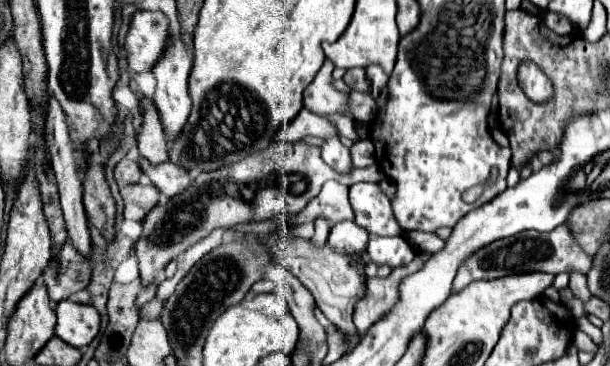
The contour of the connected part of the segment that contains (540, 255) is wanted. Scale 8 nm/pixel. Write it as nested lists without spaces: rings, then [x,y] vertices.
[[[566,223],[556,227],[556,231],[550,231],[548,235],[540,235],[538,231],[524,231],[520,235],[514,235],[512,239],[502,239],[496,243],[490,243],[488,247],[480,249],[468,263],[464,263],[454,279],[452,291],[462,291],[472,281],[480,279],[498,279],[514,273],[528,273],[528,271],[546,271],[546,273],[562,273],[562,271],[578,271],[588,273],[592,267],[592,259],[580,251],[580,245],[574,243],[572,233]]]

